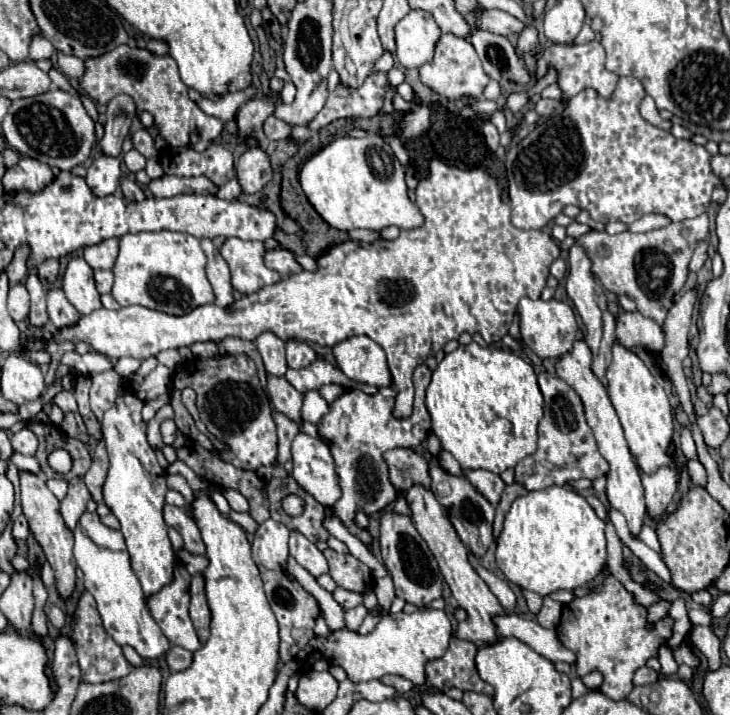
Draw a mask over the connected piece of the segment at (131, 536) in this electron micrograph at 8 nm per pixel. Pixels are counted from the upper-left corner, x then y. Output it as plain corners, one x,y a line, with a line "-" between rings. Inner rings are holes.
125,389
117,397
115,405
107,409
103,415
101,431
111,461
107,481
103,487
103,501
111,509
111,513
119,519
121,533
127,541
127,549
131,555
131,567
141,581
145,597
151,597
173,581
175,551
171,547
167,525
163,521
167,473
157,463
155,451
145,439
147,425
141,419
143,405
145,403
131,389

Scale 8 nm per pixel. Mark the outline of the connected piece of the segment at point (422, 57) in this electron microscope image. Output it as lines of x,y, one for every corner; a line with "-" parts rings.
409,11
395,25
395,57
405,69
421,67
433,59
433,49
441,37
439,25
425,11

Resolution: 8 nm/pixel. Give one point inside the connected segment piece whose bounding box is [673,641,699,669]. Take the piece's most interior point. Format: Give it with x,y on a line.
684,654

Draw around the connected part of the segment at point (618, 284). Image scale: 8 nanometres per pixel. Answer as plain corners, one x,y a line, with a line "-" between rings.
707,215
685,219
683,227
675,227
675,223
647,231
647,233
631,233
623,231
617,235
609,235
605,231
589,231
581,235
577,241
585,249
585,255
591,259
591,271
597,275
601,285
615,295
627,295
637,303
637,311
645,317
663,325
665,313
669,305
673,305
675,293
687,281
689,259
699,241
709,235
709,219

